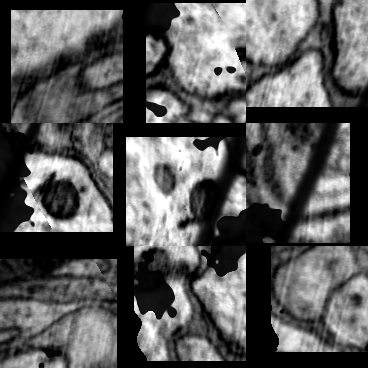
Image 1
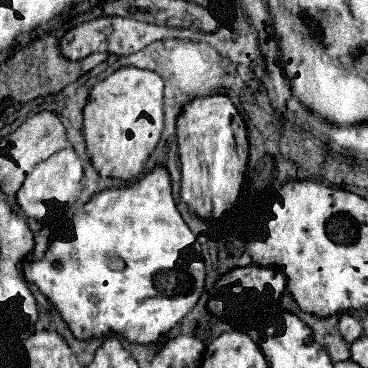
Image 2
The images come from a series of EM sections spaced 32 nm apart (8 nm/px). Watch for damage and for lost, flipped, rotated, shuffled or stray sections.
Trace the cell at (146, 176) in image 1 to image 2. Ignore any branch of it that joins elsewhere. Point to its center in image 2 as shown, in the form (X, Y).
(129, 271)

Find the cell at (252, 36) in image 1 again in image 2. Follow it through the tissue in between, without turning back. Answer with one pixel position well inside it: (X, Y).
(124, 122)

